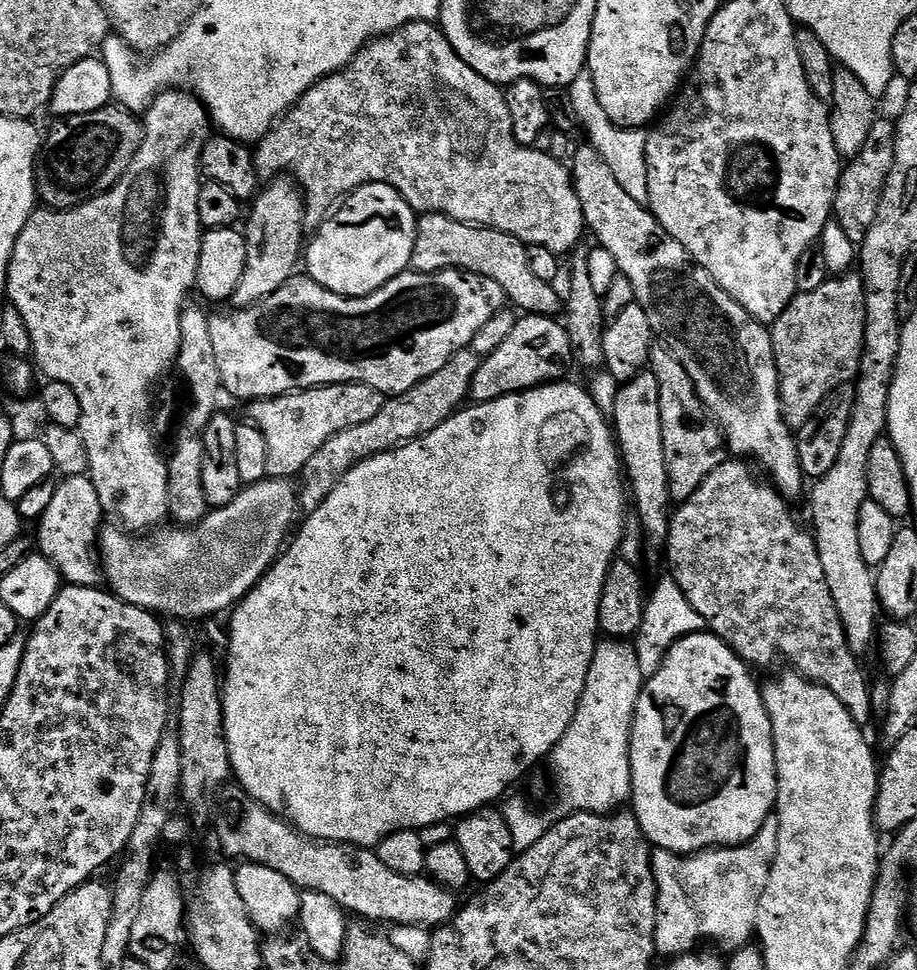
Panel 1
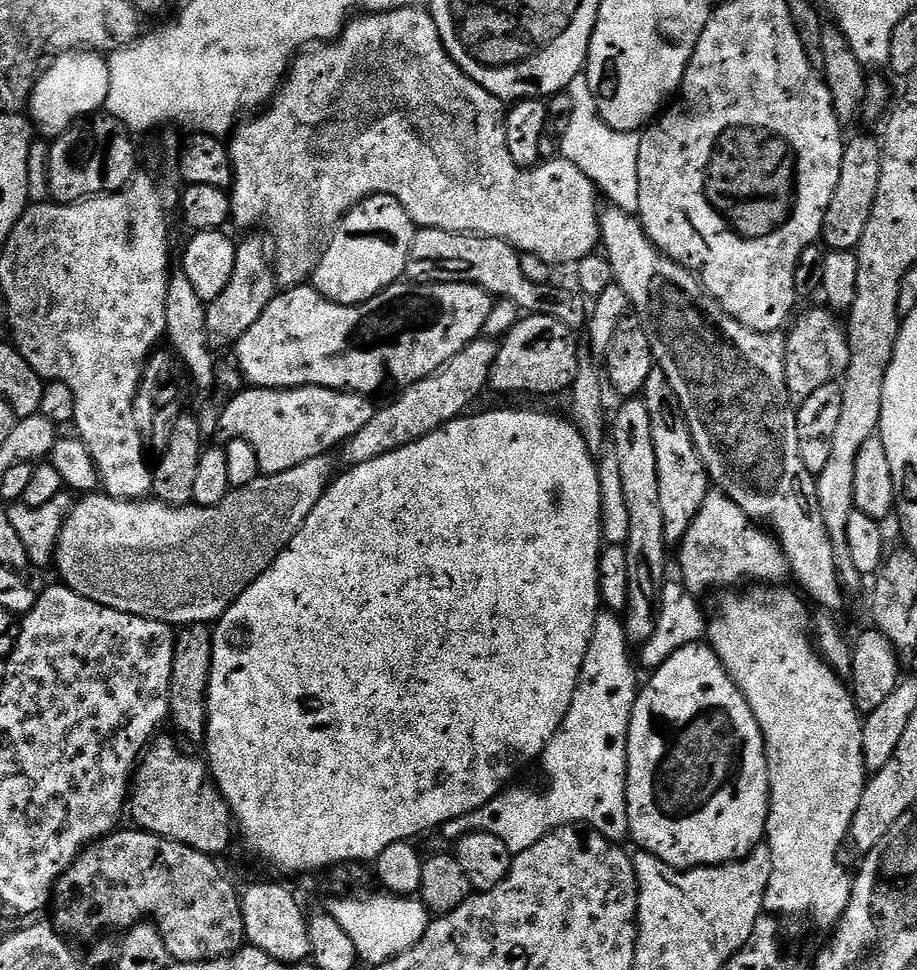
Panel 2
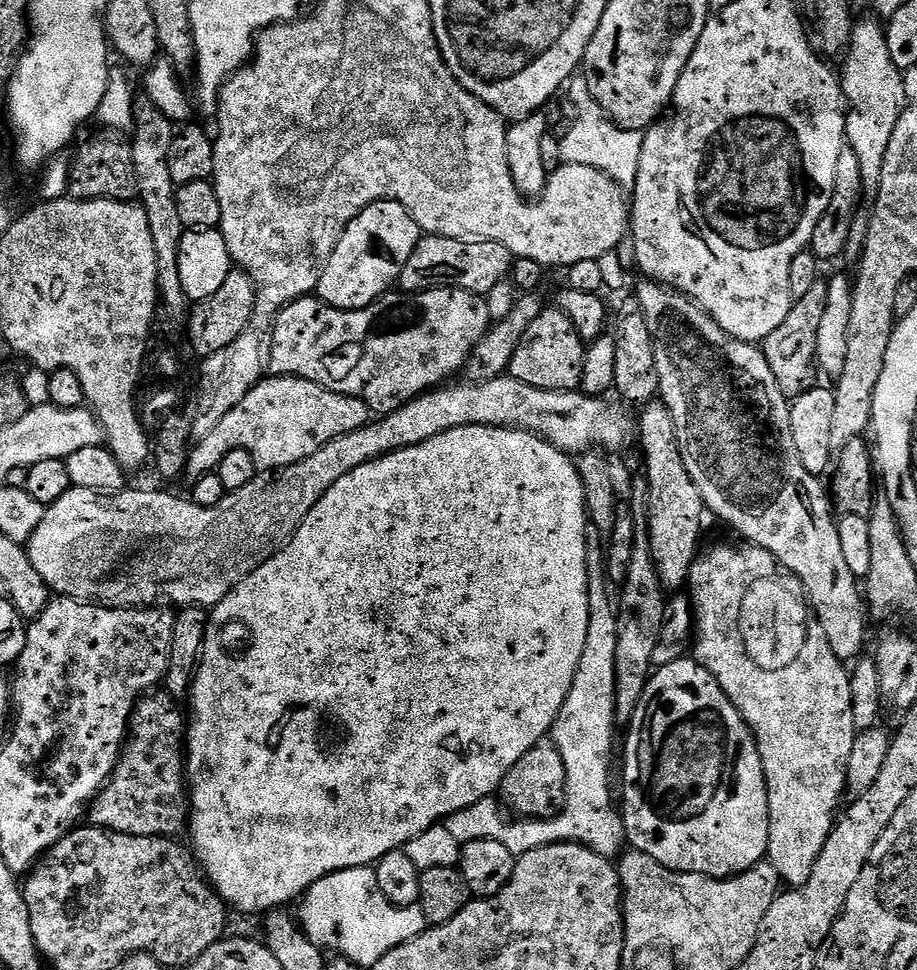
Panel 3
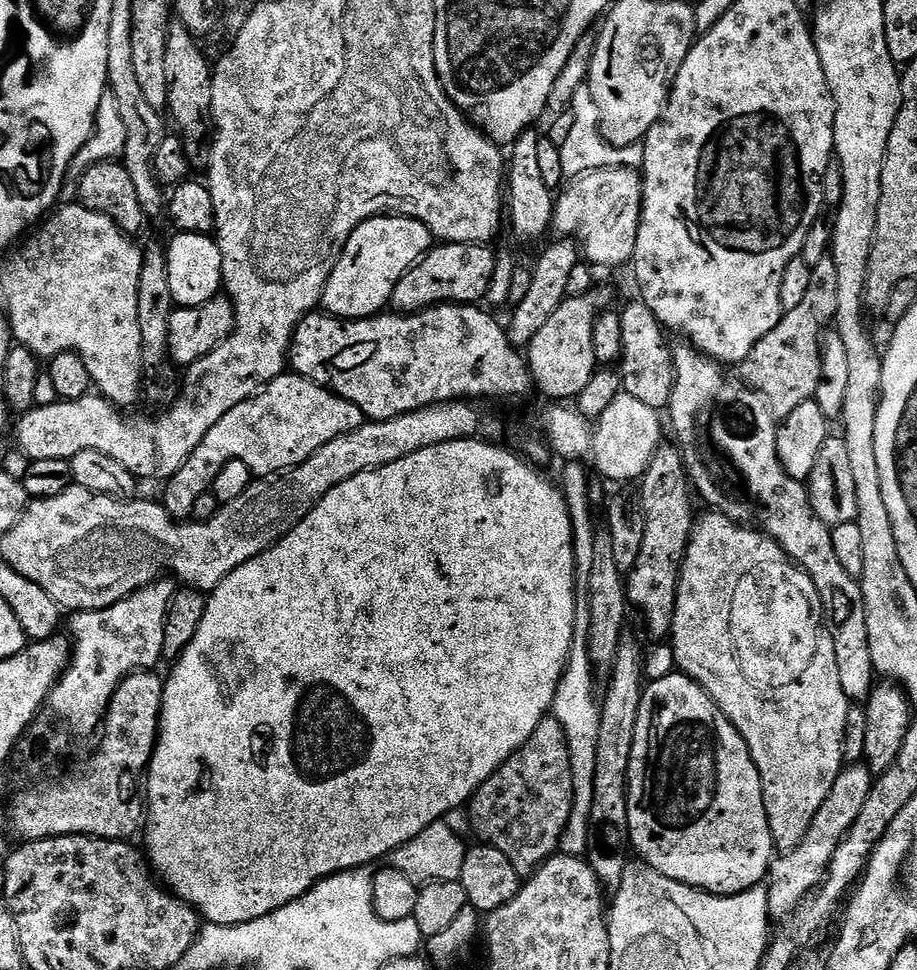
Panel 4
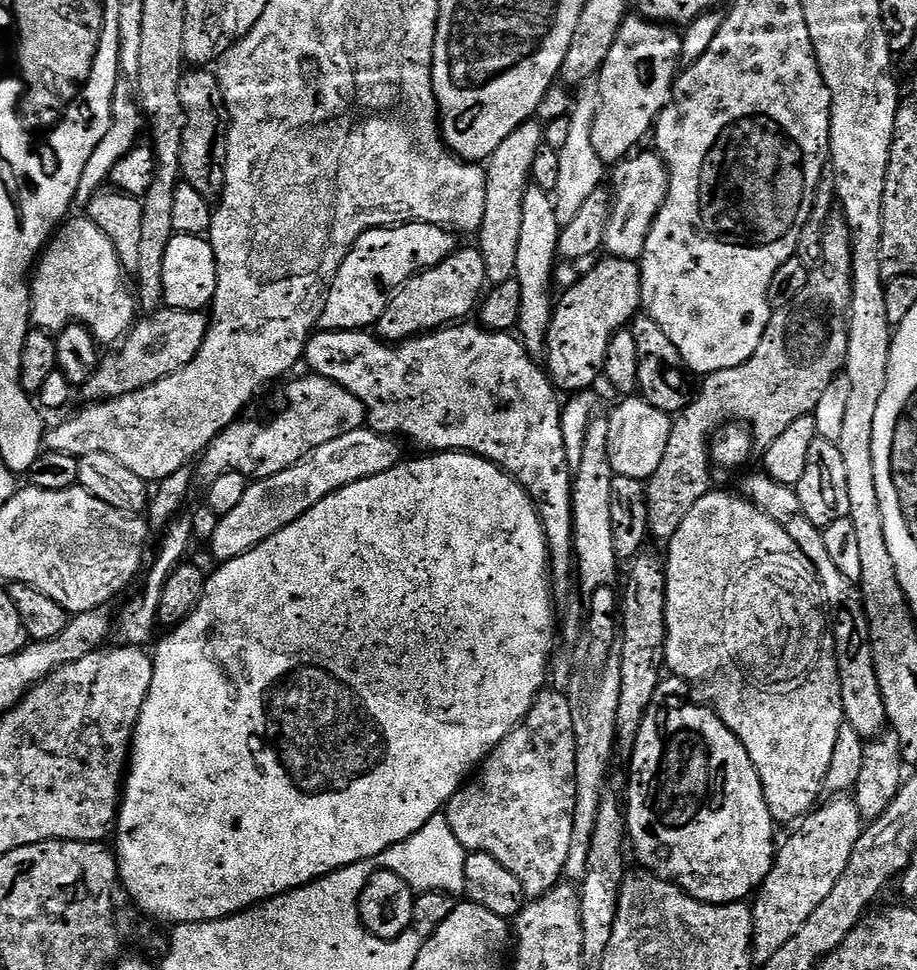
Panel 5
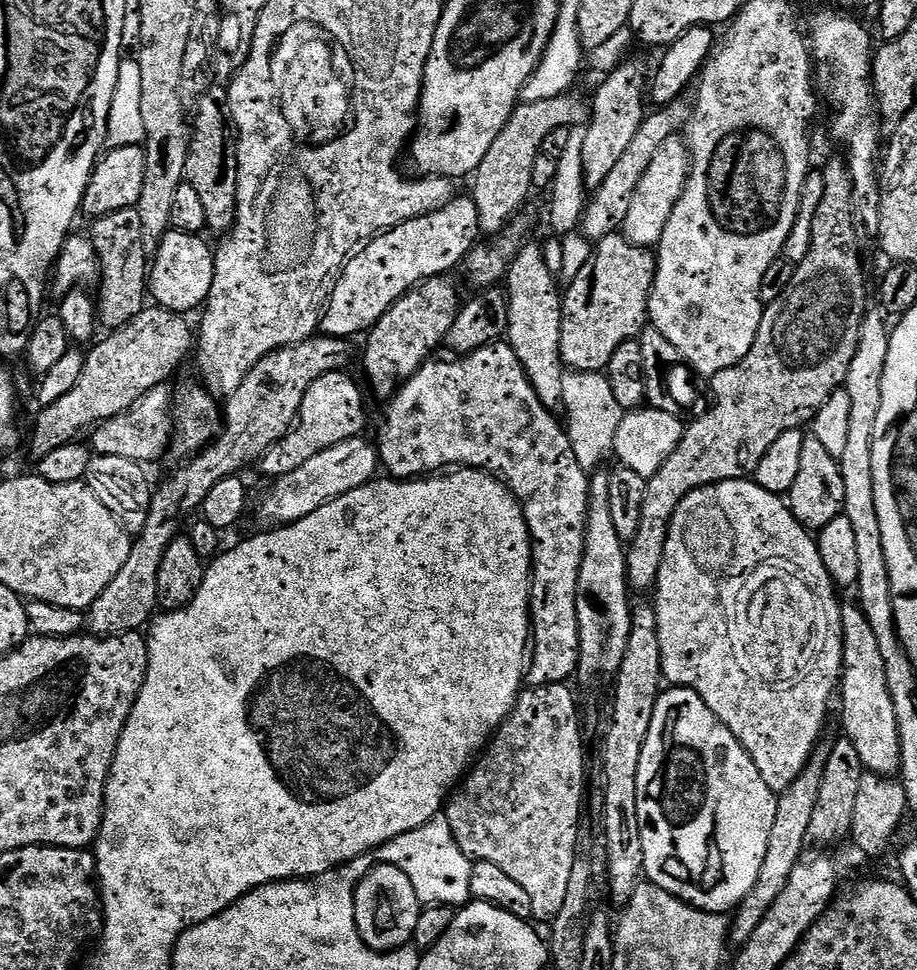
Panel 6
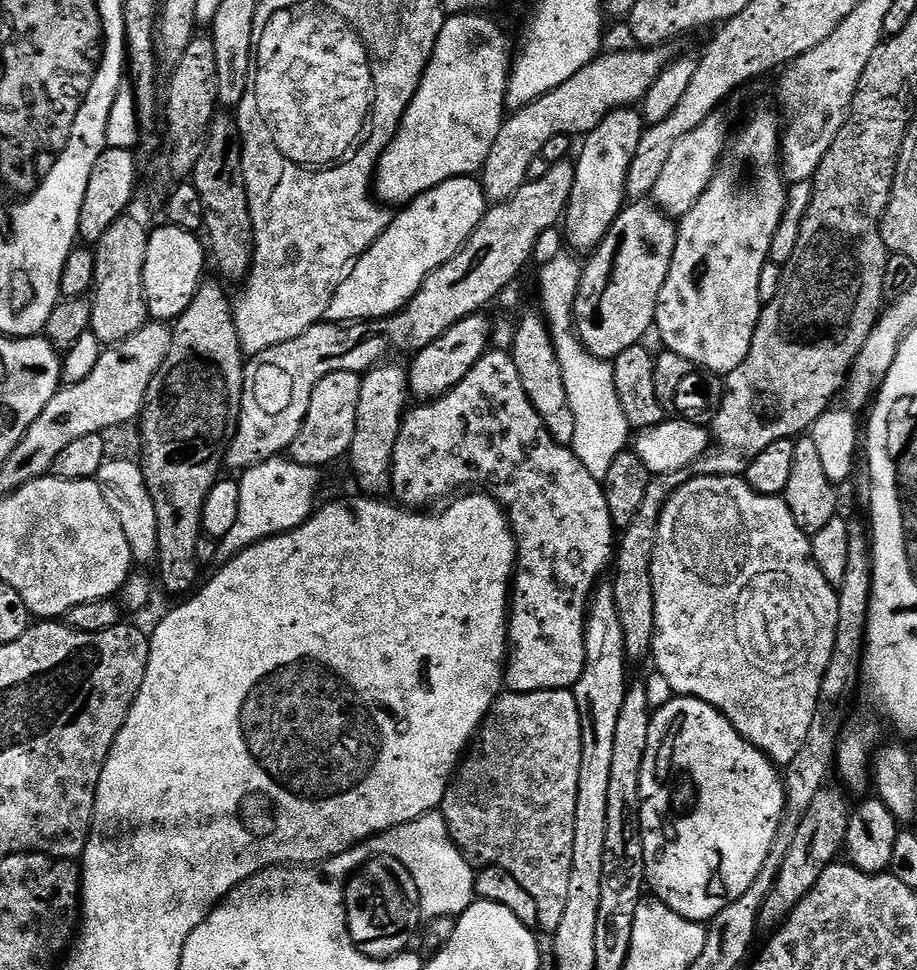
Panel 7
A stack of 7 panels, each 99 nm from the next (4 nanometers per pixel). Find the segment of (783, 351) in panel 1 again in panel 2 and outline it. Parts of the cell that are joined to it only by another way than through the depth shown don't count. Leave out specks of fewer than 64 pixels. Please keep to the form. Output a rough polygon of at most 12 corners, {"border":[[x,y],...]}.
{"border":[[827,307],[791,321],[782,384],[801,401],[848,368],[845,325]]}

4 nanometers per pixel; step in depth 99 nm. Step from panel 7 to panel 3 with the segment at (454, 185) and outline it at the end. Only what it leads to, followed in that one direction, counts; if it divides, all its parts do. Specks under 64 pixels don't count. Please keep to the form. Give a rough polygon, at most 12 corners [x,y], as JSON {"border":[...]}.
{"border":[[398,202],[344,227],[315,295],[344,312],[399,281],[421,238]]}

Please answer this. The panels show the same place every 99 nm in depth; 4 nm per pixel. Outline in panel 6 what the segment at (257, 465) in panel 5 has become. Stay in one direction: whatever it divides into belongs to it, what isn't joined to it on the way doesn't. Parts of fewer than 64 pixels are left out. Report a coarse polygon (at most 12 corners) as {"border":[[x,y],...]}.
{"border":[[347,371],[306,390],[288,435],[260,457],[279,478],[361,435],[364,392]]}

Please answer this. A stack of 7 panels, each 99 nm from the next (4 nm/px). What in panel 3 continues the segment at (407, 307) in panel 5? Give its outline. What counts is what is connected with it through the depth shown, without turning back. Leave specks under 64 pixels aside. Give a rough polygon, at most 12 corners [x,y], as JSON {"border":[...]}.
{"border":[[425,235],[398,284],[487,297],[505,283],[501,244]]}

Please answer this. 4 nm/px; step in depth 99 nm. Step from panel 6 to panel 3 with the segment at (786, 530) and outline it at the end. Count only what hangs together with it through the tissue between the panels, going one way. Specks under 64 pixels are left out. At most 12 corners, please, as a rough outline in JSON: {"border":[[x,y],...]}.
{"border":[[770,553],[686,585],[694,659],[748,723],[767,863],[805,884],[858,735]]}

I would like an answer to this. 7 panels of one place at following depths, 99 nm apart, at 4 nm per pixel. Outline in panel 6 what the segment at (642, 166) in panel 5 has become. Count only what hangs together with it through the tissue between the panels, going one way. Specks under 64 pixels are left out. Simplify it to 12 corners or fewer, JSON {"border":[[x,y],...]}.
{"border":[[679,135],[654,154],[622,232],[646,249],[688,185],[690,153]]}

